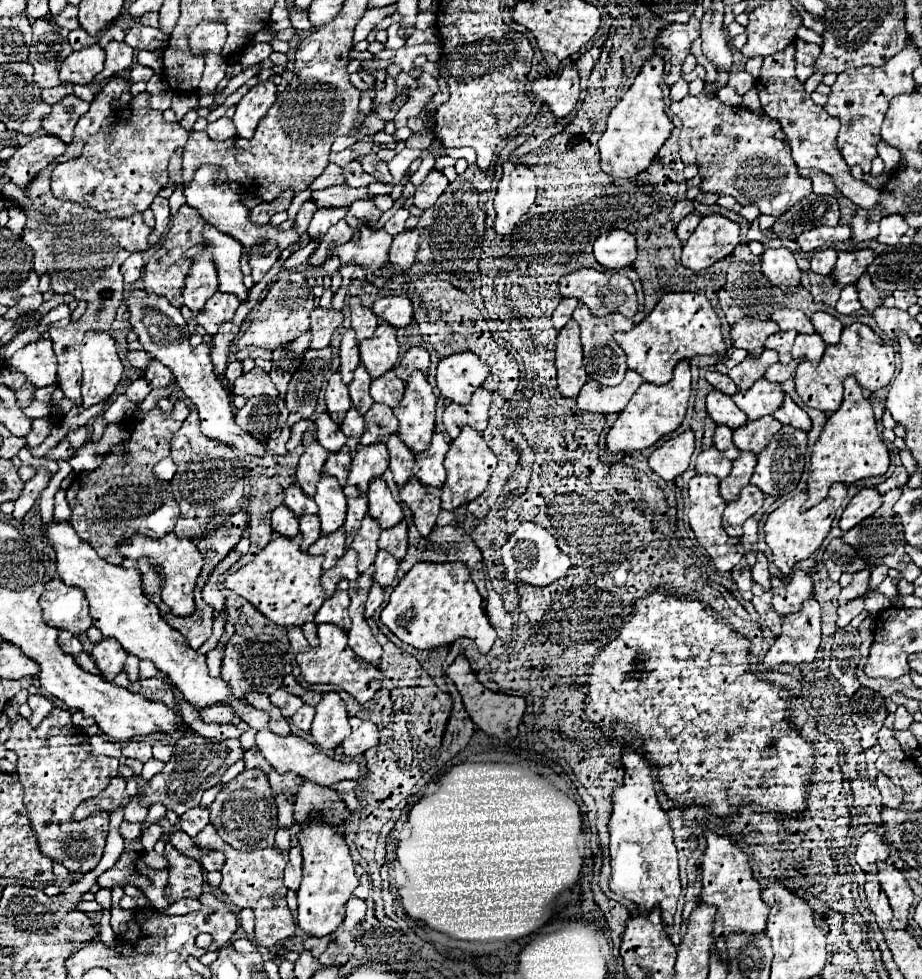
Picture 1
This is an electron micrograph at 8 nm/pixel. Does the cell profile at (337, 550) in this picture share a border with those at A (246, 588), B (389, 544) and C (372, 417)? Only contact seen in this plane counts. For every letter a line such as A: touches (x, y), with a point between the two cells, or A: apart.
A: touches (317, 555)
B: apart
C: apart

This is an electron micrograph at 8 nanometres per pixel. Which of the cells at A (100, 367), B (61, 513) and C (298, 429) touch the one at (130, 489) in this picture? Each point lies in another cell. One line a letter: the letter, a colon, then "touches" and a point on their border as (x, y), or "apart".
A: apart
B: touches (69, 506)
C: apart

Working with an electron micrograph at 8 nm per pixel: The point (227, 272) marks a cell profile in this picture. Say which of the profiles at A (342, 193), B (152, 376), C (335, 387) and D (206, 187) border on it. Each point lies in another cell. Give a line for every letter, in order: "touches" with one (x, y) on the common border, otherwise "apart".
A: apart
B: apart
C: apart
D: touches (227, 235)

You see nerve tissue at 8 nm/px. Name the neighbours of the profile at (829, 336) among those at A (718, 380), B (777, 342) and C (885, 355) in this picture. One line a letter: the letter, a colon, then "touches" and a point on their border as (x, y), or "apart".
A: apart
B: apart
C: touches (839, 340)

